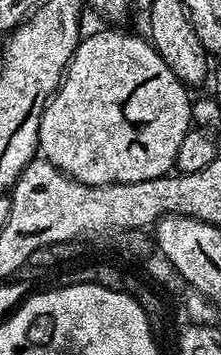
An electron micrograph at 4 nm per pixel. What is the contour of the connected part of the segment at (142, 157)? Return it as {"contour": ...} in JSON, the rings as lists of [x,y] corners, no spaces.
{"contour":[[[122,27],[106,28],[110,29],[102,29],[99,33],[87,32],[79,40],[58,92],[51,97],[42,112],[38,153],[60,172],[82,184],[130,185],[167,176],[174,169],[180,142],[192,127],[192,97],[186,94],[189,93],[187,86],[176,79],[176,75],[172,75],[172,67],[160,59],[145,36],[125,33],[118,29]]]}

